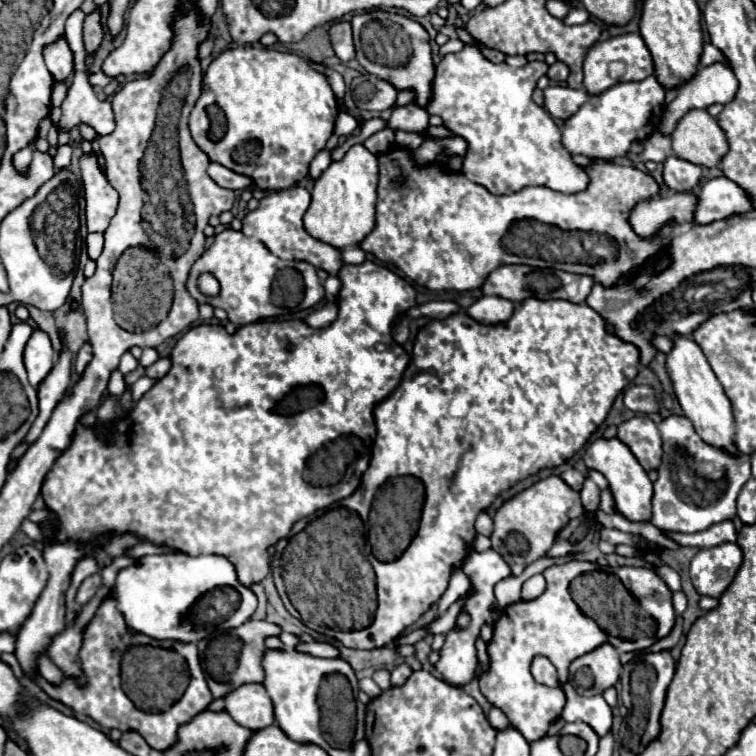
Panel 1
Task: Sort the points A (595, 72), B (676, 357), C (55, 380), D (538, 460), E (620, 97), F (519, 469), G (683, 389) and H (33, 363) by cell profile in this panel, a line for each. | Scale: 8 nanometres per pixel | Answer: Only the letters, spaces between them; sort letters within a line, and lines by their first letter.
A
B G
C
D F
E
H

